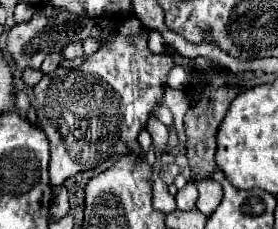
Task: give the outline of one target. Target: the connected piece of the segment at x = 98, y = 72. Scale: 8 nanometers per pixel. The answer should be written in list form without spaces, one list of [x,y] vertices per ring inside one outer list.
[[[142,27],[140,33],[114,33],[96,53],[88,55],[76,69],[56,69],[42,75],[40,83],[34,87],[36,113],[40,127],[50,141],[50,181],[52,185],[62,185],[68,177],[94,169],[98,163],[112,159],[114,155],[138,153],[142,151],[138,135],[146,129],[150,115],[164,97],[164,85],[170,69],[176,65],[170,55],[156,55],[148,47],[148,29]]]

